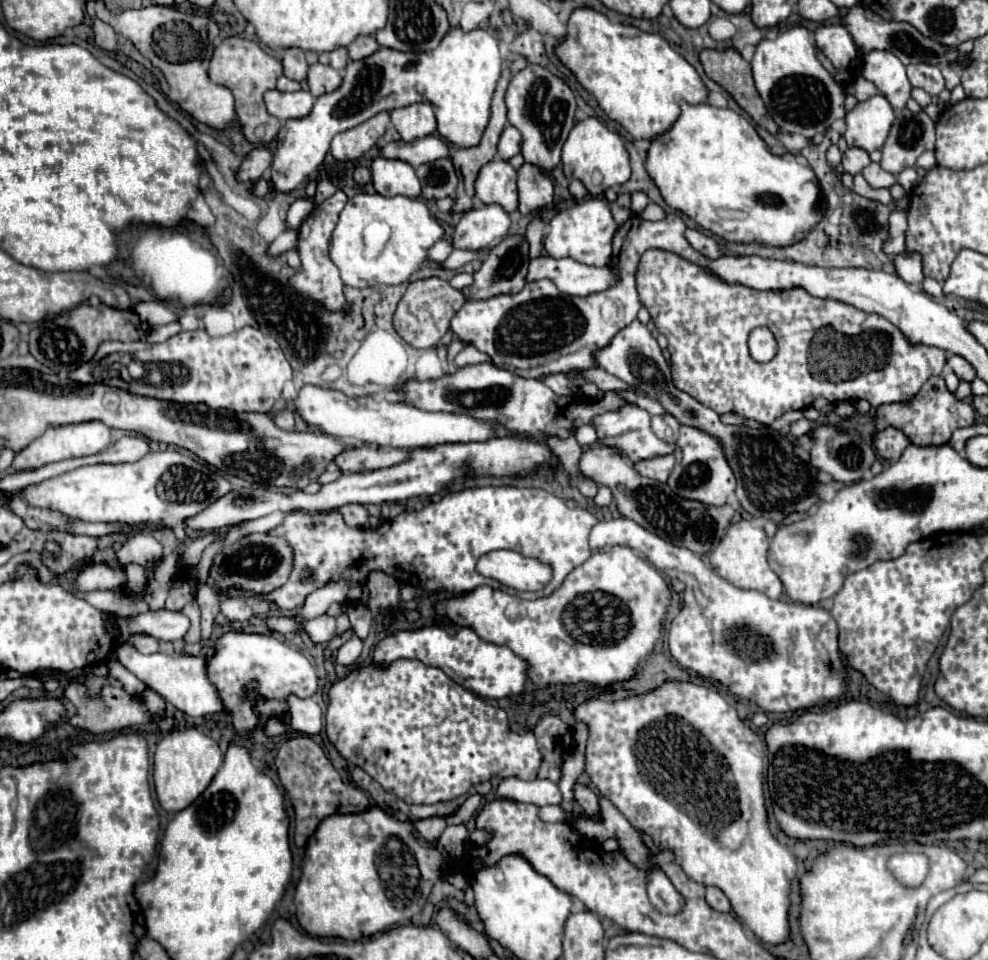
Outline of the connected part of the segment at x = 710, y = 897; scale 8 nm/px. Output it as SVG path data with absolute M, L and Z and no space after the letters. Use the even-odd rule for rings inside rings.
M707 886L707 902L717 912L731 912L727 896L717 886Z

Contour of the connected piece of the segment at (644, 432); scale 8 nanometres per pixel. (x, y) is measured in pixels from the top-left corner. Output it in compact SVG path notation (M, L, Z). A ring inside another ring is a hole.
M623 406L619 412L605 412L593 420L593 426L597 430L597 436L603 444L617 446L621 454L629 456L631 462L637 462L641 458L655 458L669 452L675 452L675 446L659 440L651 430L651 416L641 410L639 406Z

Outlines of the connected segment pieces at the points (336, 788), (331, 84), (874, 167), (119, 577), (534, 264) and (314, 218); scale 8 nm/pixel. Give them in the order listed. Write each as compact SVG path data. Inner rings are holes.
M309 736L289 738L291 746L283 746L277 754L277 772L283 788L289 794L289 800L295 808L295 844L305 846L307 838L315 832L317 824L331 814L355 814L363 812L369 806L369 800L363 790L355 786L345 786L339 778L333 764L323 754L321 746L309 740Z
M317 62L317 64L309 66L307 86L309 86L309 92L313 96L321 96L325 92L333 92L335 88L341 86L341 74L335 68L323 66L323 64Z
M871 162L867 168L863 168L861 174L871 188L891 188L895 184L895 176L885 172L877 162Z
M87 564L77 572L79 590L117 590L125 584L125 572L121 568L109 568L107 564Z
M539 256L531 260L527 282L531 280L551 280L563 294L569 296L589 296L593 292L601 292L615 284L617 272L603 266L587 266L579 264L571 258L551 258L551 256Z
M337 190L331 198L327 198L323 204L315 206L313 212L303 220L301 228L299 228L299 244L297 244L297 252L301 256L301 264L303 264L303 272L297 272L291 278L291 286L307 298L319 300L327 310L341 310L345 306L345 296L343 296L343 282L339 276L337 266L333 264L333 260L329 258L329 240L331 234L335 230L335 224L339 220L341 210L347 204L347 196L343 190Z

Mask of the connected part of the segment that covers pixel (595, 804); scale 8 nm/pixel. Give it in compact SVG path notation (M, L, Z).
M575 784L575 800L587 816L591 816L591 818L599 816L599 798L593 790L589 790L583 784Z

